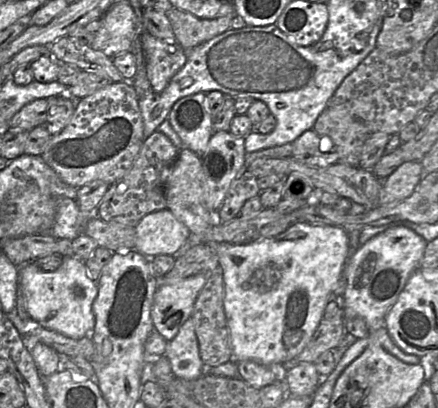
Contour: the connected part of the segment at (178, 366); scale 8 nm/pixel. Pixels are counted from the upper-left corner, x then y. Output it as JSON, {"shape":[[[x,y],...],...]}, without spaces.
{"shape":[[[192,316],[168,342],[164,356],[169,359],[175,376],[185,382],[193,382],[206,373]]]}

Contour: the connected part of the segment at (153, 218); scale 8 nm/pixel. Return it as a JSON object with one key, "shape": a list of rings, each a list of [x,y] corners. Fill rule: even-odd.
{"shape":[[[168,209],[144,216],[137,226],[135,250],[153,258],[157,255],[175,255],[187,242],[189,229]]]}

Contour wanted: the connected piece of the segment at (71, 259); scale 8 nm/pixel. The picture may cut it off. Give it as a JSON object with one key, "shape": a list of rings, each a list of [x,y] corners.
{"shape":[[[63,256],[60,267],[52,272],[40,269],[34,261],[18,268],[26,310],[34,322],[72,339],[82,339],[93,332],[95,316],[92,305],[98,294],[98,285],[89,277],[84,261],[75,256]]]}

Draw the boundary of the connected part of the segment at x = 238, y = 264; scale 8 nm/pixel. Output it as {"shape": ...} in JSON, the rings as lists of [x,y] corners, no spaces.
{"shape":[[[297,222],[291,225],[283,233],[262,238],[248,244],[230,244],[227,242],[206,242],[213,246],[219,258],[219,266],[223,272],[224,280],[224,312],[230,333],[233,360],[254,360],[263,364],[285,364],[293,361],[311,340],[315,330],[323,319],[325,307],[333,288],[339,282],[346,267],[349,255],[349,236],[341,227],[329,225],[312,225],[308,222]]]}

